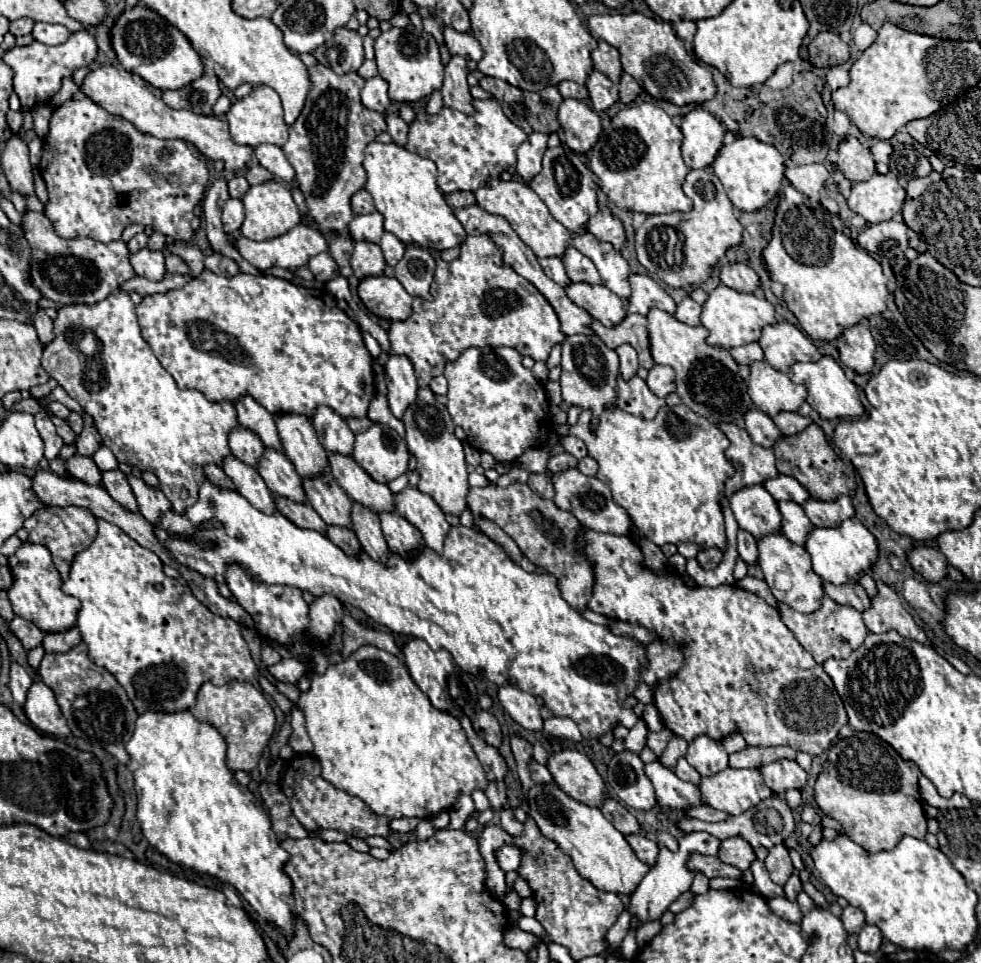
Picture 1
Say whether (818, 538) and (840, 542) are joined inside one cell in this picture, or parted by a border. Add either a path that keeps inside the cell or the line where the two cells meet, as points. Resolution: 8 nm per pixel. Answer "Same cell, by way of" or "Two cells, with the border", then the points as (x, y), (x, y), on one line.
Same cell, by way of (829, 536)

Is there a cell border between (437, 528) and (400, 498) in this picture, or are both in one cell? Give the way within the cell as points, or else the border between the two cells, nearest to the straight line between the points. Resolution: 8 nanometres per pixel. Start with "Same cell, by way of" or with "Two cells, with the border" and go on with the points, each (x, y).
Same cell, by way of (424, 528)

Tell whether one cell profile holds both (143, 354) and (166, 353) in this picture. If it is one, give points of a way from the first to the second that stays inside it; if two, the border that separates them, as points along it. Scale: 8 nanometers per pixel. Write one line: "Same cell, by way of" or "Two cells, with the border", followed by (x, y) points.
Two cells, with the border (136, 316), (141, 326), (143, 339), (151, 346), (151, 349), (155, 352), (155, 357), (163, 366), (163, 369), (171, 374), (177, 387), (184, 389)

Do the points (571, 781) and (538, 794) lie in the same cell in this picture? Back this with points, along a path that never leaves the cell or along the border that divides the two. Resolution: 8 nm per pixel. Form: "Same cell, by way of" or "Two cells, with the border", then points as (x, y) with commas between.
Two cells, with the border (553, 782), (569, 797), (573, 797), (573, 799), (585, 803), (585, 805), (600, 808)

